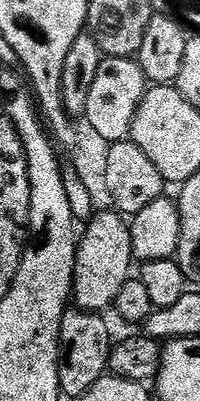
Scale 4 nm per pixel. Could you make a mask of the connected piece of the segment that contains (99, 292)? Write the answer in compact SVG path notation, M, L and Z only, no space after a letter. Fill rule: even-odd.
M108 209L91 219L87 232L82 232L75 249L75 286L73 303L80 311L103 313L114 308L121 285L132 278L131 229L124 216Z

